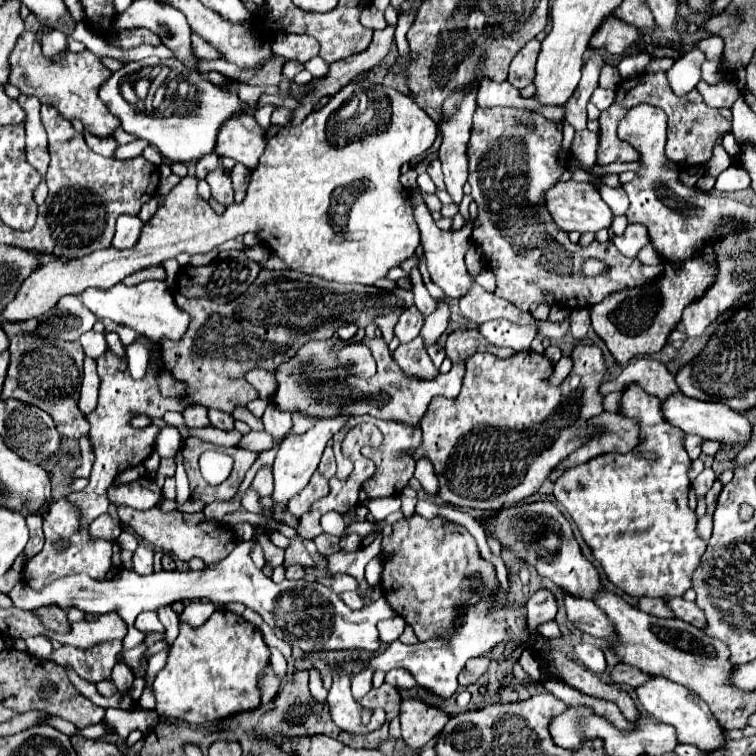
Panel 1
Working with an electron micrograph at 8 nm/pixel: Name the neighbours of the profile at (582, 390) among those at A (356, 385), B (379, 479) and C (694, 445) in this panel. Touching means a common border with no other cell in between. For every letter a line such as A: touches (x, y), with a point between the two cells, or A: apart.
A: touches (445, 396)
B: touches (419, 445)
C: apart

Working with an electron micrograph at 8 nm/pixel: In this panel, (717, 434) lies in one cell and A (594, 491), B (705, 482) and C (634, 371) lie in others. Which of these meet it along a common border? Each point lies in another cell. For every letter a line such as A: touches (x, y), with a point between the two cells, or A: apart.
A: touches (669, 421)
B: apart
C: touches (669, 395)

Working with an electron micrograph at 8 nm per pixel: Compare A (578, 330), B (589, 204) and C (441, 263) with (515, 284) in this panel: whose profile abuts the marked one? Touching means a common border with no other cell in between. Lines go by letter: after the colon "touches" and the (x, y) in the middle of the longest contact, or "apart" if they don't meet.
A: touches (579, 308)
B: touches (549, 212)
C: touches (474, 220)

